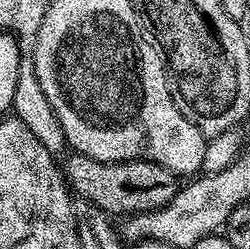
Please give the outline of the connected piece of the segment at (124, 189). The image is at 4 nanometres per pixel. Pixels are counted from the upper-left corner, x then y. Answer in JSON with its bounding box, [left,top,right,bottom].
[61,153,181,217]

